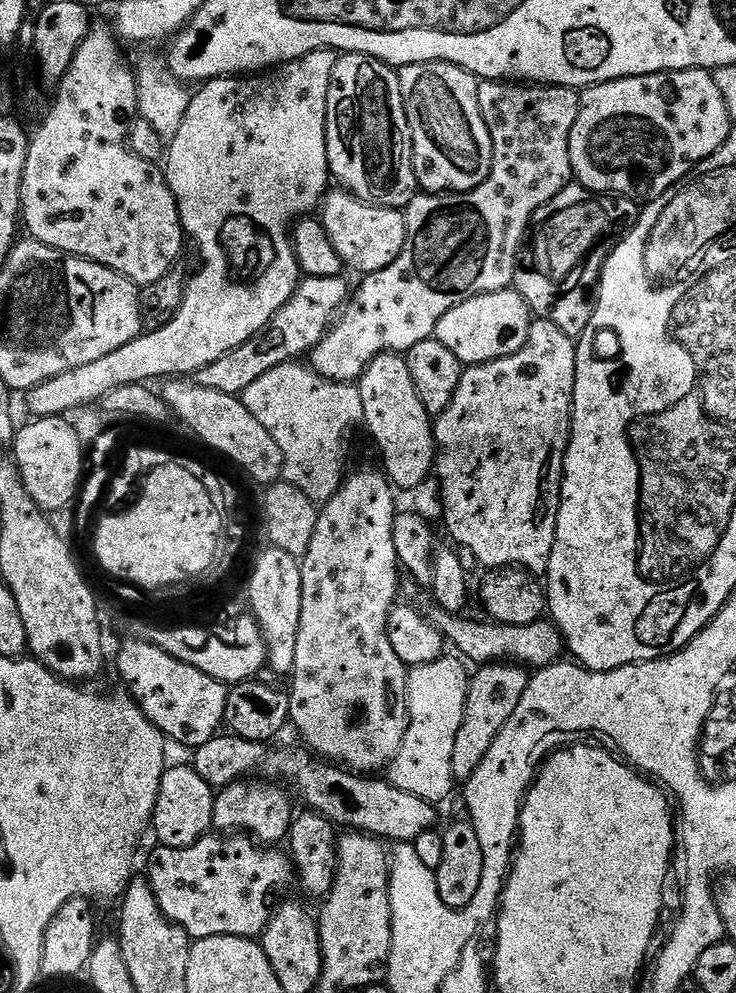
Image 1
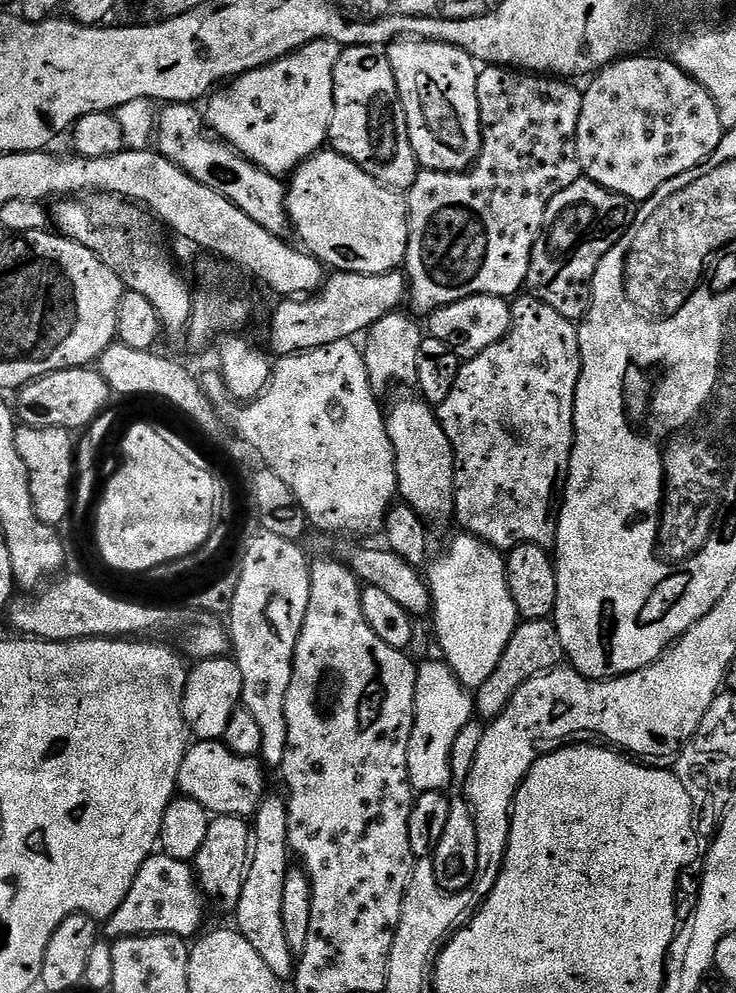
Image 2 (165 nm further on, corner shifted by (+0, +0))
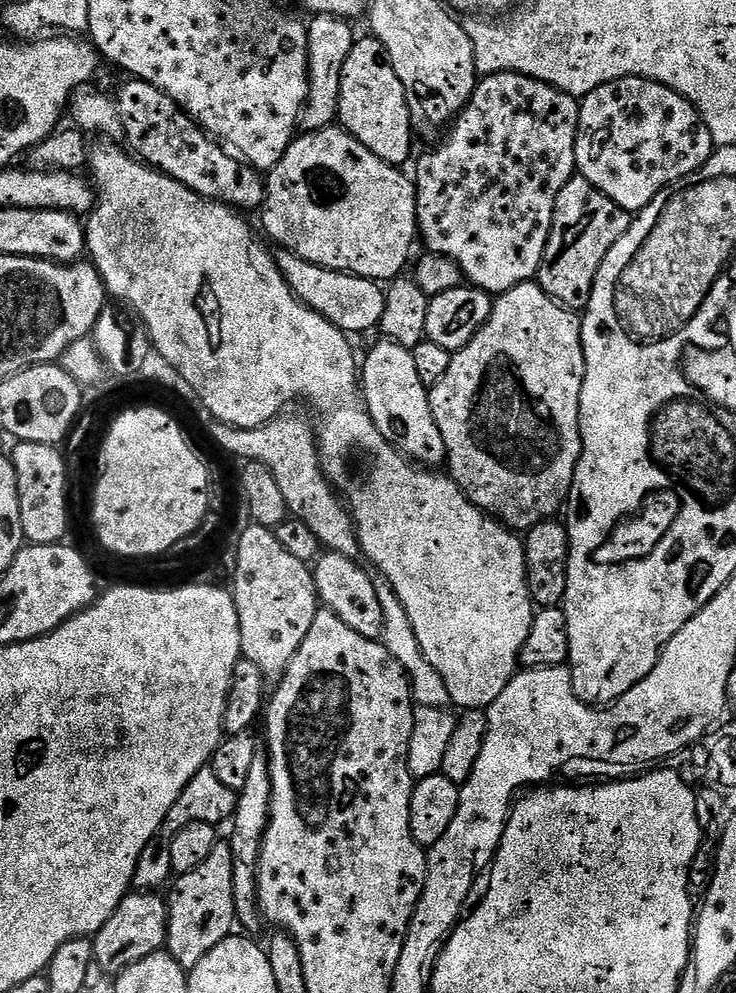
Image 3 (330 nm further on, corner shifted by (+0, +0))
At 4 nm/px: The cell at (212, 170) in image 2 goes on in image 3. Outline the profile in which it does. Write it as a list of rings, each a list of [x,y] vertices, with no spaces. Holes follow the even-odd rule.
[[[132,78],[127,82],[129,84],[122,85],[116,96],[118,114],[122,114],[127,147],[143,163],[182,182],[182,186],[205,196],[207,200],[218,200],[229,208],[248,214],[252,214],[255,208],[256,211],[263,209],[266,180],[259,170],[209,136],[180,109],[170,94],[158,90],[158,86],[150,86],[150,82],[145,80]]]

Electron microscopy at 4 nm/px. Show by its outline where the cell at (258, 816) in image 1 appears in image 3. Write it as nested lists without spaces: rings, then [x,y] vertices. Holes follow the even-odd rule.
[[[217,842],[214,850],[210,850],[206,862],[198,866],[198,870],[181,872],[171,881],[170,889],[172,893],[167,893],[166,903],[168,906],[168,938],[166,941],[166,951],[176,959],[186,970],[191,970],[218,942],[222,942],[227,936],[233,935],[237,927],[236,911],[234,910],[234,854],[230,850],[227,842]]]

